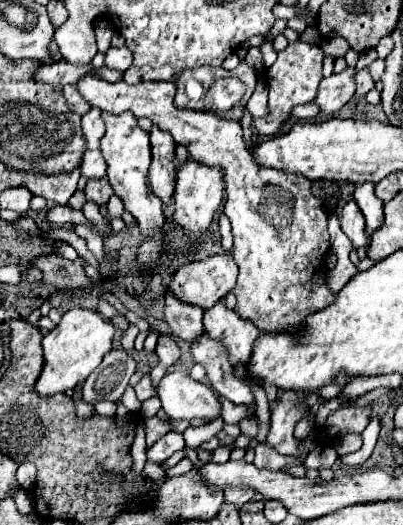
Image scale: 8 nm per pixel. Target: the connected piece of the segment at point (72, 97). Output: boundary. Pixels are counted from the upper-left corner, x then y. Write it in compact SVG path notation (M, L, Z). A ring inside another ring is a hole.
M64 85L64 97L66 97L70 111L76 111L78 115L86 115L92 109L90 103L86 103L86 99L82 99L76 85Z

